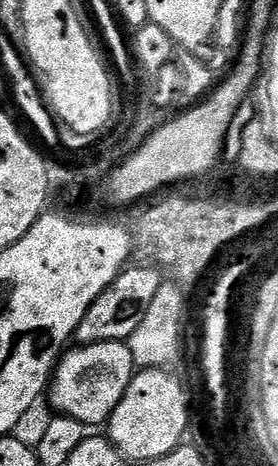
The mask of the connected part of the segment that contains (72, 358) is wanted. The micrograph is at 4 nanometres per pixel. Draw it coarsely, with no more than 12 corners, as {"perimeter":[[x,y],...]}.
{"perimeter":[[126,342],[61,355],[48,387],[59,415],[105,427],[135,376]]}

